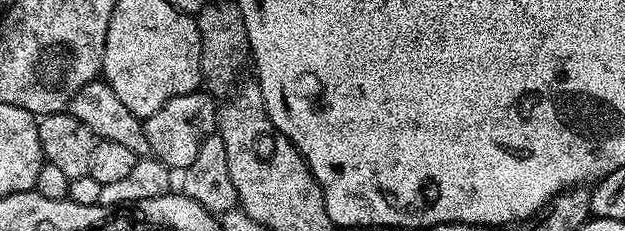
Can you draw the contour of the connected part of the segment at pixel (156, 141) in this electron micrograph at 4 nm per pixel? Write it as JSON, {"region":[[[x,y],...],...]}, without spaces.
{"region":[[[195,91],[168,99],[160,111],[142,121],[142,130],[148,139],[150,153],[172,171],[187,169],[196,160],[206,139],[215,136],[218,127],[218,110],[215,98],[206,91]]]}

